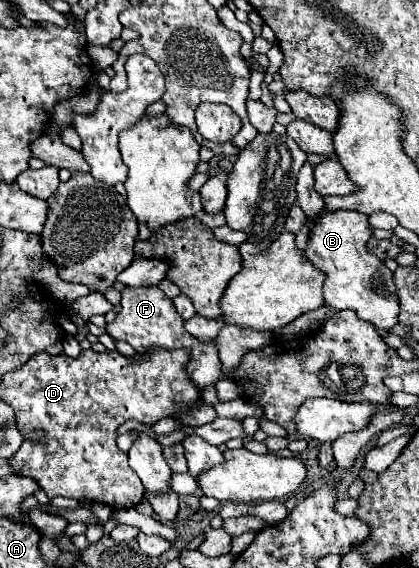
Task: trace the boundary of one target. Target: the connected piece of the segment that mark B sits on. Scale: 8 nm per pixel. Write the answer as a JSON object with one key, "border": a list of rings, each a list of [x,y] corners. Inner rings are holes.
{"border":[[[325,210],[315,218],[309,226],[309,240],[305,254],[307,258],[327,274],[325,286],[323,286],[323,296],[325,304],[333,306],[335,310],[353,310],[357,312],[359,318],[375,324],[379,330],[391,330],[395,326],[395,314],[399,314],[399,298],[397,298],[397,288],[393,282],[393,272],[385,266],[381,258],[377,258],[369,248],[367,240],[373,236],[373,228],[369,224],[369,216],[361,212],[351,212],[351,210]]]}

